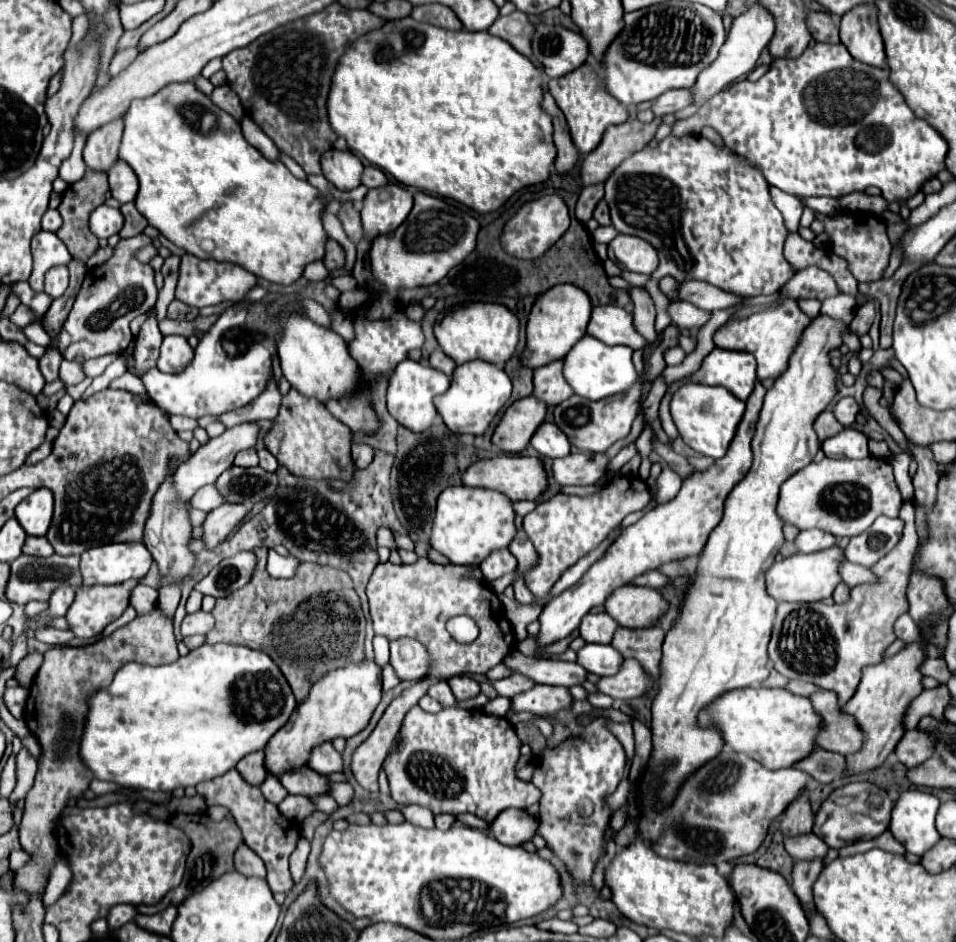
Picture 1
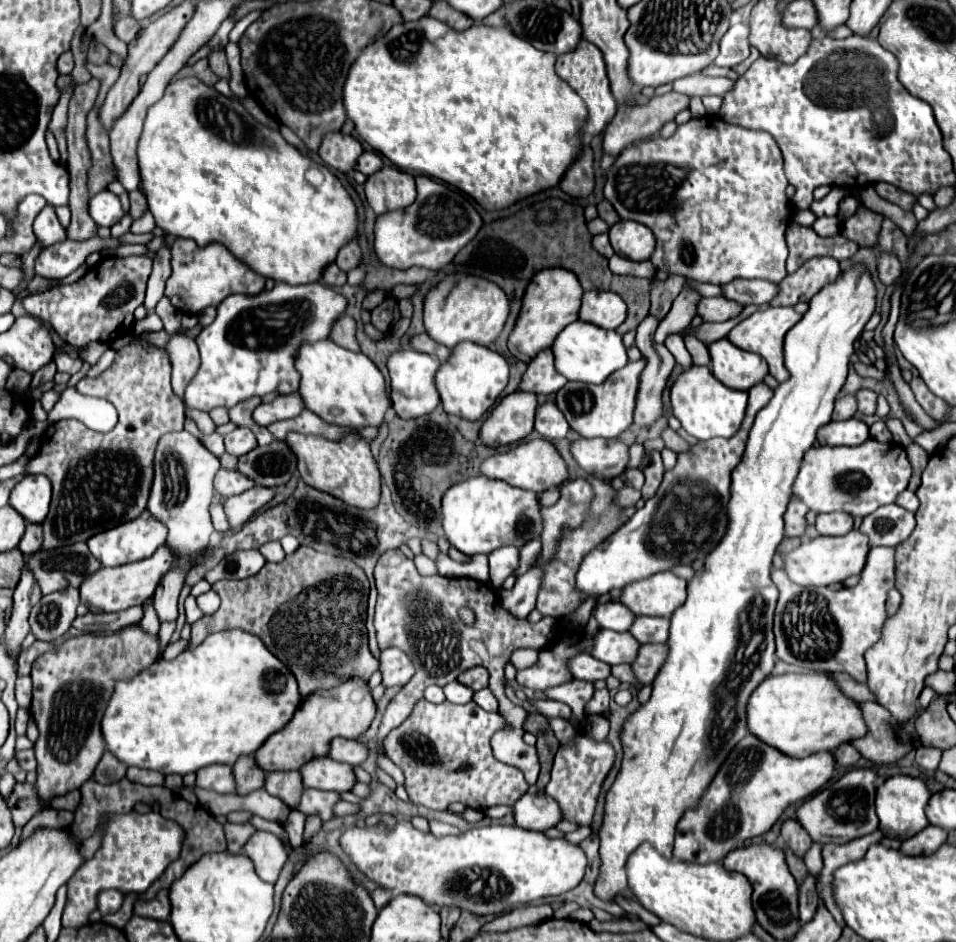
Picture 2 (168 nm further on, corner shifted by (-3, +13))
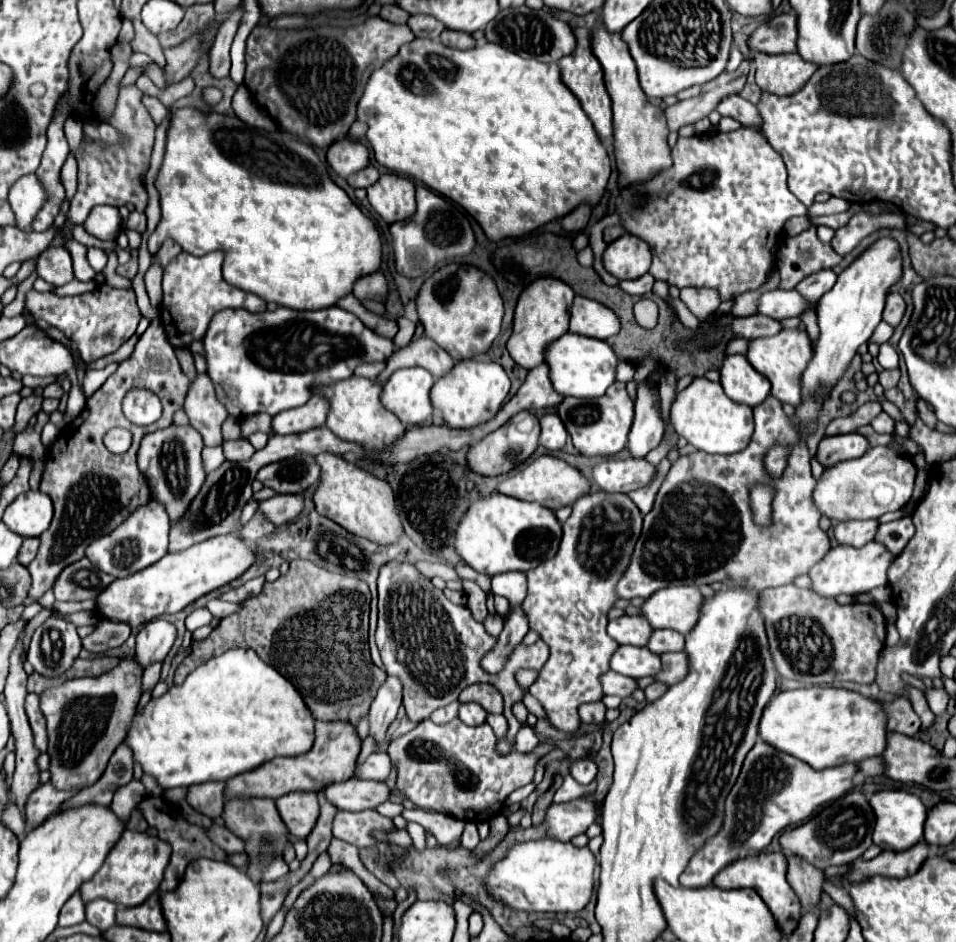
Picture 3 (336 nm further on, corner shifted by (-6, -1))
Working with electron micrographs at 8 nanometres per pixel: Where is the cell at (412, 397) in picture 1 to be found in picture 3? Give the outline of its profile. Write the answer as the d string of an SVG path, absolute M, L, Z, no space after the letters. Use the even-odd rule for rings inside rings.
M421 367L395 371L381 393L381 403L399 417L403 425L419 425L433 413L429 391L435 377Z

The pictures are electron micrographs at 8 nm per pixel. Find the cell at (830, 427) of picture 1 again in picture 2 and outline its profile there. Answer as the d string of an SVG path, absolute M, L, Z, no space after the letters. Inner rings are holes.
M844 395L844 397L836 399L834 413L832 413L832 421L850 419L850 417L854 417L856 409L858 409L858 405L856 405L856 395Z

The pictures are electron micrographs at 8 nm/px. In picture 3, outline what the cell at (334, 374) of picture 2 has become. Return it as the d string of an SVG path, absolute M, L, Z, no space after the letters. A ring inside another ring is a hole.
M351 375L343 381L337 381L333 385L323 385L323 387L315 387L315 395L323 397L325 401L329 401L329 413L327 413L327 421L325 425L343 441L357 441L361 443L367 451L379 451L391 443L395 443L403 433L405 427L403 423L383 407L379 395L381 395L383 387L377 385L373 379L367 377L357 377Z

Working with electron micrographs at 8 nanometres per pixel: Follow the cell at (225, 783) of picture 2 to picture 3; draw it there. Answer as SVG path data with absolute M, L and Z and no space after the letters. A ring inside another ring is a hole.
M201 783L201 785L191 785L189 787L189 795L187 795L187 803L207 815L207 817L219 817L221 809L223 809L223 801L225 801L225 783Z

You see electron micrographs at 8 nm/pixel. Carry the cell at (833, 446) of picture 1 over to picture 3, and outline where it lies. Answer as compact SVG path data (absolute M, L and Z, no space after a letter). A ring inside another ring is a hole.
M847 433L847 435L835 435L835 437L823 437L817 449L817 459L823 467L835 465L845 459L857 459L869 449L869 443L859 433Z

